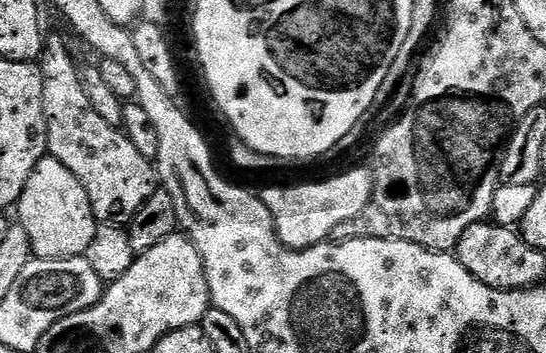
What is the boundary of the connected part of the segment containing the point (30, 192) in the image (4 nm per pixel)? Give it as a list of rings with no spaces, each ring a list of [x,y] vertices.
[[[42,158],[25,184],[17,203],[18,225],[29,232],[31,252],[37,258],[78,258],[86,255],[95,235],[96,221],[85,188],[56,158]]]

